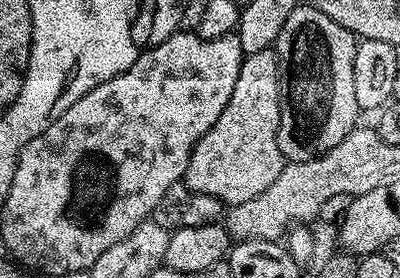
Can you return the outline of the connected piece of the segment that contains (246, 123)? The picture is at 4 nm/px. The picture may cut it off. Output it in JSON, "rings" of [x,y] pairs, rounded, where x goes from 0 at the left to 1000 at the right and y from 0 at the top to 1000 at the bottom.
{"rings":[[[685,169],[663,180],[643,180],[643,194],[623,194],[608,205],[608,234],[593,266],[593,295],[583,306],[583,338],[573,338],[573,367],[563,367],[563,396],[553,396],[553,424],[543,424],[543,439],[533,439],[533,453],[523,464],[500,504],[488,518],[488,536],[478,543],[478,565],[468,586],[468,608],[458,629],[455,658],[473,669],[473,683],[483,683],[493,698],[523,698],[533,712],[543,712],[560,741],[585,741],[603,727],[623,727],[623,712],[643,712],[643,698],[653,698],[653,683],[663,683],[675,669],[693,626],[703,626],[710,597],[708,558],[698,536],[693,511],[693,468],[698,464],[698,227],[688,205]]]}

